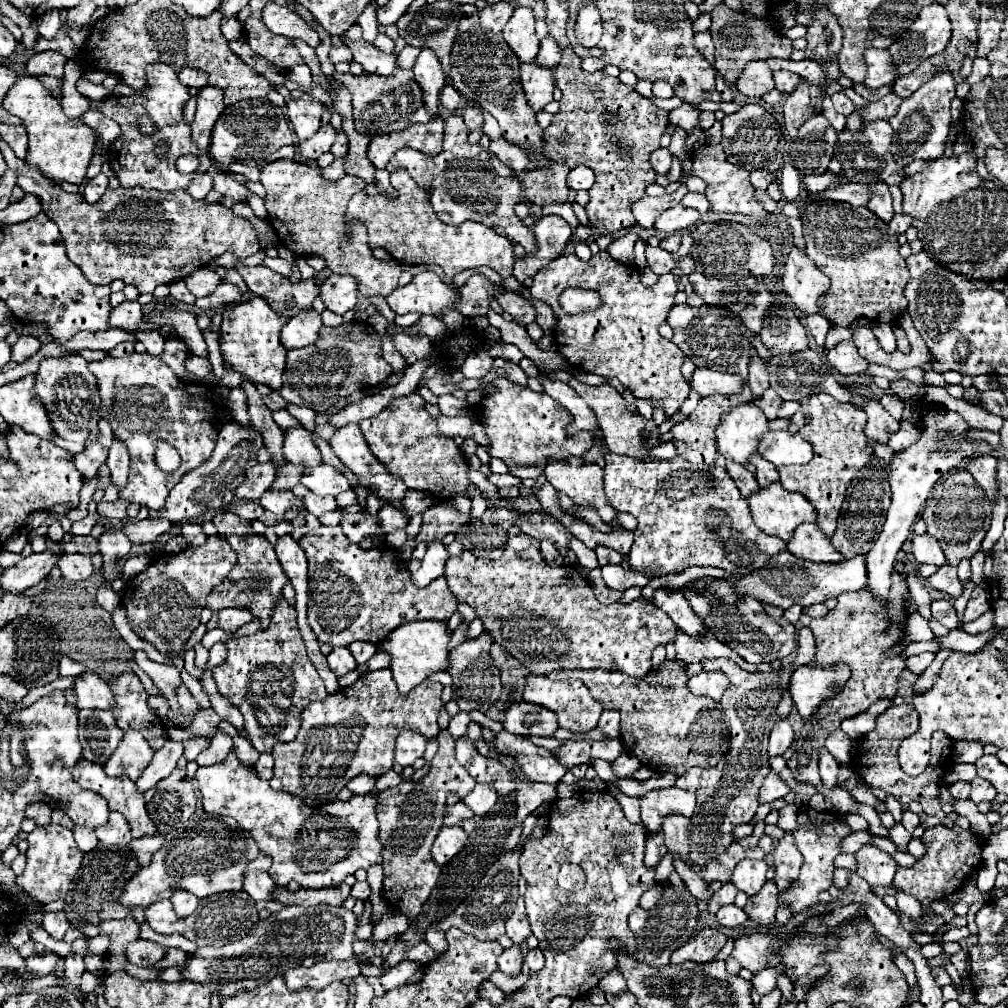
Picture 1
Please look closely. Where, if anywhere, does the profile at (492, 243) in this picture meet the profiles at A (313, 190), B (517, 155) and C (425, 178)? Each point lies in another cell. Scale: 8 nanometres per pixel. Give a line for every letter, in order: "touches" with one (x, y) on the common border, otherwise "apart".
A: touches (358, 220)
B: apart
C: touches (431, 202)

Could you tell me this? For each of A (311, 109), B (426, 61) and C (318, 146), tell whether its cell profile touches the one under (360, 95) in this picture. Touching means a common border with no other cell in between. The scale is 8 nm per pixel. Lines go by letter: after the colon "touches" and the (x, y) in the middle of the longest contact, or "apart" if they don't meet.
A: apart
B: touches (420, 87)
C: apart

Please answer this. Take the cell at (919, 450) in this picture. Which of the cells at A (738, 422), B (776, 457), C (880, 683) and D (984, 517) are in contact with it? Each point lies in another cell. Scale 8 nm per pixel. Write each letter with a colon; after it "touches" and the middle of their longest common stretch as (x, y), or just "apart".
A: apart
B: apart
C: touches (888, 589)
D: touches (935, 488)

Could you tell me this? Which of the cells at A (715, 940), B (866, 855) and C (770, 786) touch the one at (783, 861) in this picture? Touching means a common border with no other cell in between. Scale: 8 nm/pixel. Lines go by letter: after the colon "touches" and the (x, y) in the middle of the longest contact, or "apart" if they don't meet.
A: apart
B: apart
C: apart

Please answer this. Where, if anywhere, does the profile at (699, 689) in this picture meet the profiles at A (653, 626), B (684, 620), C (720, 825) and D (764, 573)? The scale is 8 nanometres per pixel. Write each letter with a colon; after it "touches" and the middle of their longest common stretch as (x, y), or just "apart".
A: apart
B: apart
C: touches (726, 676)
D: apart

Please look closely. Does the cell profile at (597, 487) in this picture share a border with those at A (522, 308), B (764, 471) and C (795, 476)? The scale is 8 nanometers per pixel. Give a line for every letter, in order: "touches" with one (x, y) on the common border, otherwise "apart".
A: apart
B: apart
C: apart

